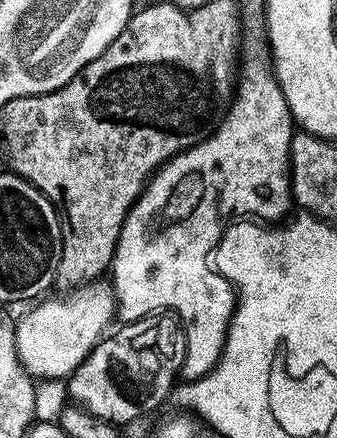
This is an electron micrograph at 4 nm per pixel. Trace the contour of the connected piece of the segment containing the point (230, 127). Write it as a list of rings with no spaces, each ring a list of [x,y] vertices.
[[[255,49],[246,57],[247,54],[242,58],[235,96],[231,98],[231,107],[222,123],[204,141],[177,154],[153,174],[121,227],[115,257],[109,268],[120,322],[140,321],[160,311],[177,315],[187,335],[187,350],[181,370],[187,381],[203,377],[217,364],[227,338],[227,328],[231,325],[231,316],[235,314],[237,294],[212,261],[215,246],[223,238],[225,223],[279,223],[293,209],[291,139],[297,129],[275,78],[270,56],[264,50],[262,53]]]

